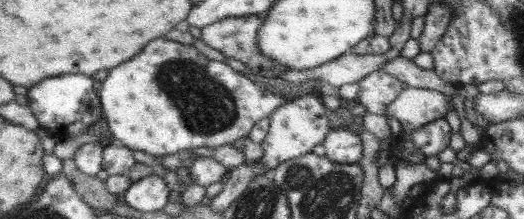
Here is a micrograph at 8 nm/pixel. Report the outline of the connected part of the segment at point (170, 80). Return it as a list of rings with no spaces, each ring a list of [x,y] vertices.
[[[166,37],[151,40],[140,54],[109,70],[109,75],[101,82],[102,87],[99,90],[108,131],[116,143],[134,151],[143,150],[146,154],[155,157],[168,156],[202,146],[216,148],[223,144],[232,145],[243,136],[247,137],[256,122],[270,116],[281,104],[284,104],[288,96],[312,95],[317,92],[318,86],[316,79],[308,79],[300,83],[290,81],[288,83],[290,94],[282,94],[282,90],[274,84],[267,86],[254,76],[240,75],[224,61],[210,60],[196,47],[168,40]]]

